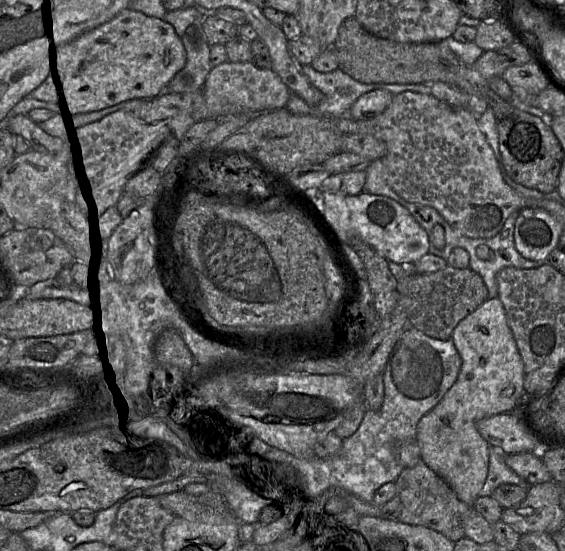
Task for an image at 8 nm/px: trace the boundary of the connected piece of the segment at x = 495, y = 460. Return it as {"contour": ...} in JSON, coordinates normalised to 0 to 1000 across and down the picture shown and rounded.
{"contour":[[[867,809],[864,862],[850,900],[867,900],[887,880],[908,878],[933,886],[942,882],[901,849],[894,837],[896,826],[899,824],[894,824],[887,813]]]}

